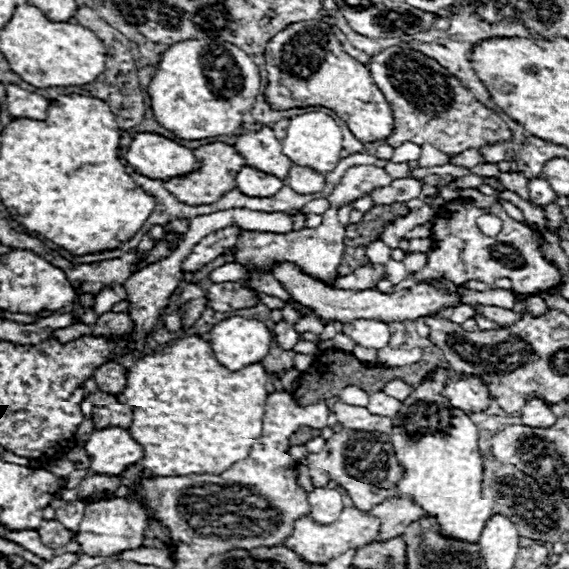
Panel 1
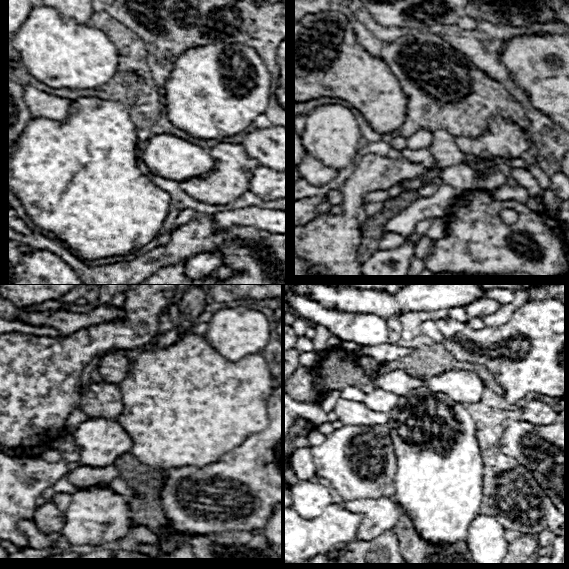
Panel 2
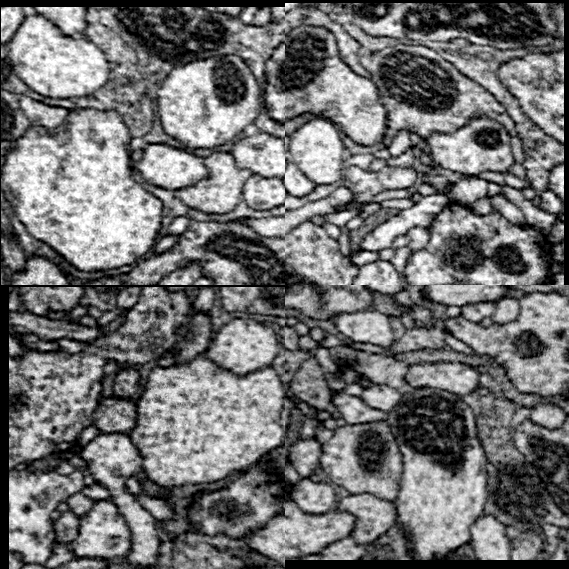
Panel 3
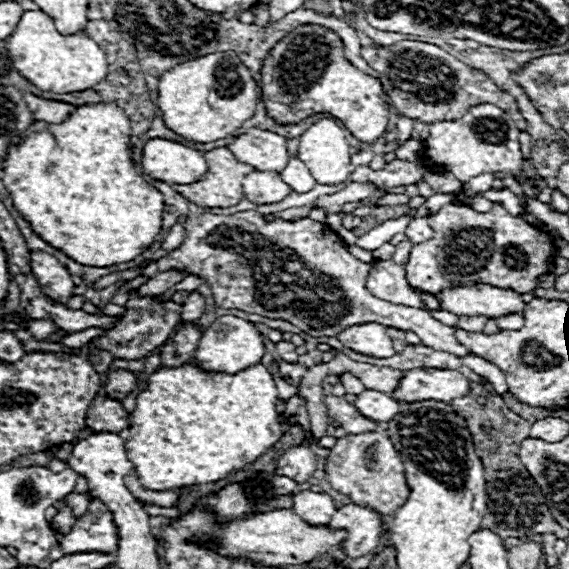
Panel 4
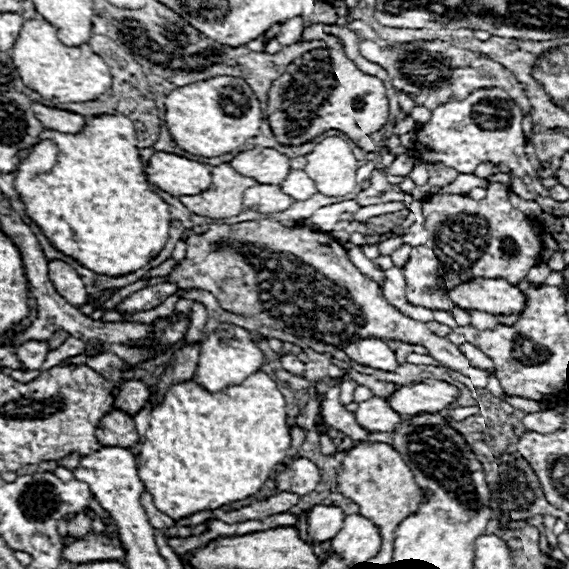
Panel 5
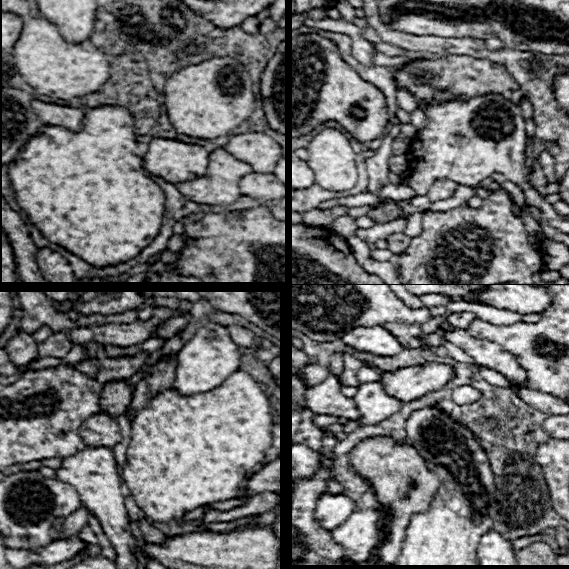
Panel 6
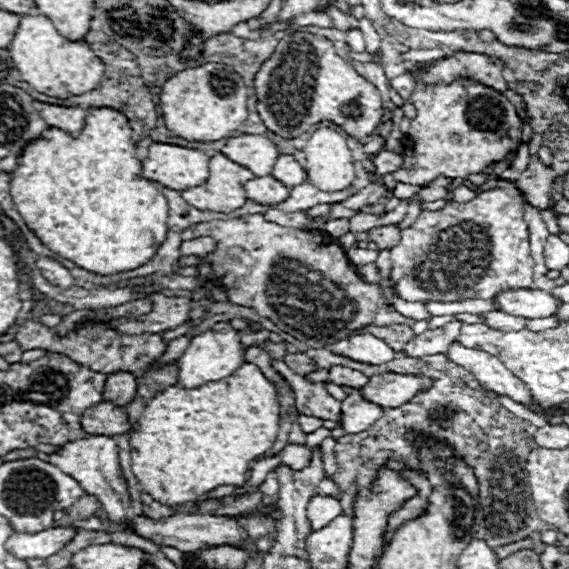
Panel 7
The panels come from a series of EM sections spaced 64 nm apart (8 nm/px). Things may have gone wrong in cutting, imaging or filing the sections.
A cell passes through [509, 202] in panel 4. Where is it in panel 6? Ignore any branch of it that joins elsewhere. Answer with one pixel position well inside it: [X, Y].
[461, 197]

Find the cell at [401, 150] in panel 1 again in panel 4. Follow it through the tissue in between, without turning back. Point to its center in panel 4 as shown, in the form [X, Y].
[405, 125]

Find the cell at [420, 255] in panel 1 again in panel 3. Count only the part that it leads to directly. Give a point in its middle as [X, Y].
[400, 259]

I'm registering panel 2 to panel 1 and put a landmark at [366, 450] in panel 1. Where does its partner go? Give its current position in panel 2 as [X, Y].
[367, 445]

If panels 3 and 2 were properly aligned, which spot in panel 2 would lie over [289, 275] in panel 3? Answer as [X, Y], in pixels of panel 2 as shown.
[305, 262]

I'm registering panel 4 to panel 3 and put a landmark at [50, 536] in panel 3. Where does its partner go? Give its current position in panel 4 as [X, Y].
[42, 534]

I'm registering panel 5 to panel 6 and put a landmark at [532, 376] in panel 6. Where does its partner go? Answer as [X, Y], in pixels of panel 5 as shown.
[513, 380]

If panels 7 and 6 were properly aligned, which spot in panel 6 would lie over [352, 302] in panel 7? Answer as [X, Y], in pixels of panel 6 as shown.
[358, 298]

